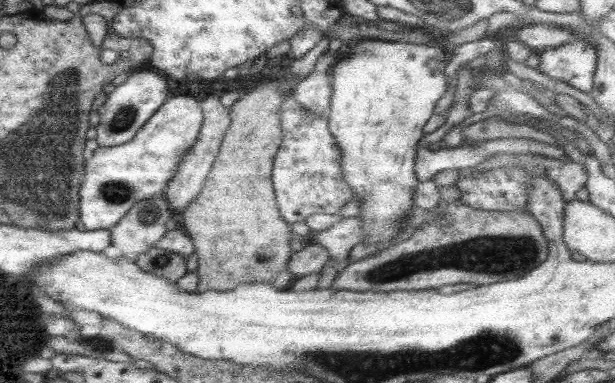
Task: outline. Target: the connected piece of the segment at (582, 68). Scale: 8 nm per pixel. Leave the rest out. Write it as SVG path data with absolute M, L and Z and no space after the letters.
M574 37L572 42L539 51L538 55L539 62L534 69L539 74L589 93L596 65L596 55L589 41Z

